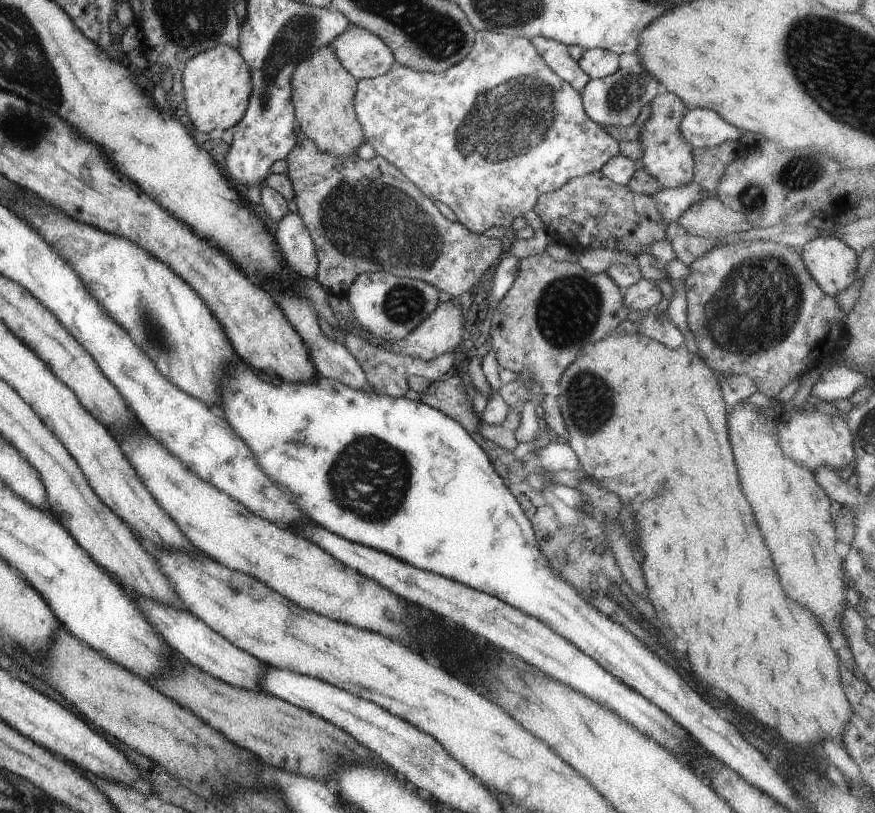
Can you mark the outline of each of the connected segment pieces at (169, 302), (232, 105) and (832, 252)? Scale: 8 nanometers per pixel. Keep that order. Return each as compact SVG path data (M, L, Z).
M35 193L30 196L34 198L32 202L16 202L12 206L8 200L3 203L28 222L60 258L74 268L104 312L126 330L134 344L152 359L166 380L217 409L220 396L216 396L216 384L220 386L226 366L230 362L242 362L242 358L234 352L220 322L212 320L212 314L208 314L208 308L204 308L198 294L182 278L178 278L174 270L134 242L72 220L68 214L52 204L46 204Z
M226 44L212 45L188 60L183 70L182 84L190 122L198 132L222 132L236 126L248 110L252 94L250 66L238 49Z
M832 235L806 241L800 253L817 285L830 296L848 288L858 275L856 251Z

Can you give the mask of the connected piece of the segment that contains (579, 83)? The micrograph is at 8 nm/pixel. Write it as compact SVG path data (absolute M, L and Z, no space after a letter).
M534 36L530 42L544 62L562 80L569 82L574 90L580 92L590 82L591 78L580 68L579 62L572 58L564 43L542 36Z

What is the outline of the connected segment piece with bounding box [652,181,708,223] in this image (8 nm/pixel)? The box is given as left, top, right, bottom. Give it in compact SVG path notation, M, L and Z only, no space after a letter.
M694 181L686 186L660 190L652 195L660 216L668 223L677 222L684 210L692 208L692 204L698 204L706 197L707 192Z

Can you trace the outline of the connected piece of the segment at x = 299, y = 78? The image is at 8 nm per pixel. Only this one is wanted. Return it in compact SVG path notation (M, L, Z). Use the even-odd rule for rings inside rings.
M331 46L318 48L310 58L304 58L292 74L292 102L295 118L301 126L302 136L316 144L322 152L332 156L356 156L364 143L362 125L358 122L354 108L354 96L359 81L340 64Z

